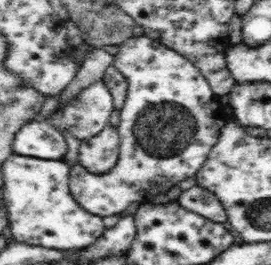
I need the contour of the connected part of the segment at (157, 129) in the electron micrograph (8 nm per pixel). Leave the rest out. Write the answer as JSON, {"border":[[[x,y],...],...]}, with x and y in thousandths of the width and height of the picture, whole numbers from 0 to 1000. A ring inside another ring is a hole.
{"border":[[[535,132],[476,143],[472,155],[458,155],[458,162],[435,174],[435,185],[439,192],[417,215],[413,245],[465,294],[472,328],[458,396],[439,415],[446,442],[432,479],[432,491],[439,494],[439,589],[428,623],[410,645],[373,660],[325,649],[325,642],[295,619],[262,626],[255,649],[258,672],[251,698],[280,762],[288,762],[288,770],[295,770],[317,796],[369,815],[373,823],[450,804],[480,766],[524,770],[528,762],[561,762],[561,751],[568,751],[576,736],[609,732],[613,721],[631,706],[642,706],[642,698],[657,698],[668,683],[720,664],[720,657],[745,638],[742,623],[764,604],[764,585],[775,577],[779,555],[804,525],[808,494],[841,457],[841,442],[827,426],[830,396],[812,385],[808,362],[782,343],[775,317],[760,306],[745,272],[675,208],[649,200],[649,189],[620,185],[583,155],[561,151]]]}

